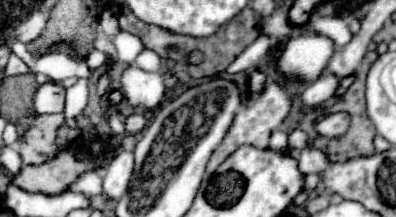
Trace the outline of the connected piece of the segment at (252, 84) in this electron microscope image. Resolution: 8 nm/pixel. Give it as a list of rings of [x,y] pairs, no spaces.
[[[253,70],[253,72],[251,72],[251,76],[249,76],[249,94],[263,90],[265,80],[267,80],[267,76],[265,76],[265,72],[263,72],[263,70]]]

